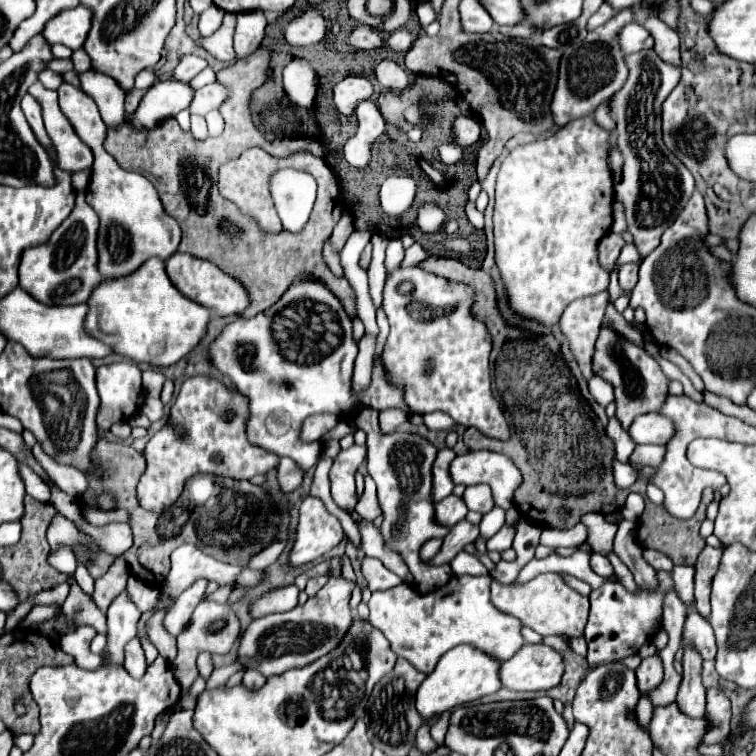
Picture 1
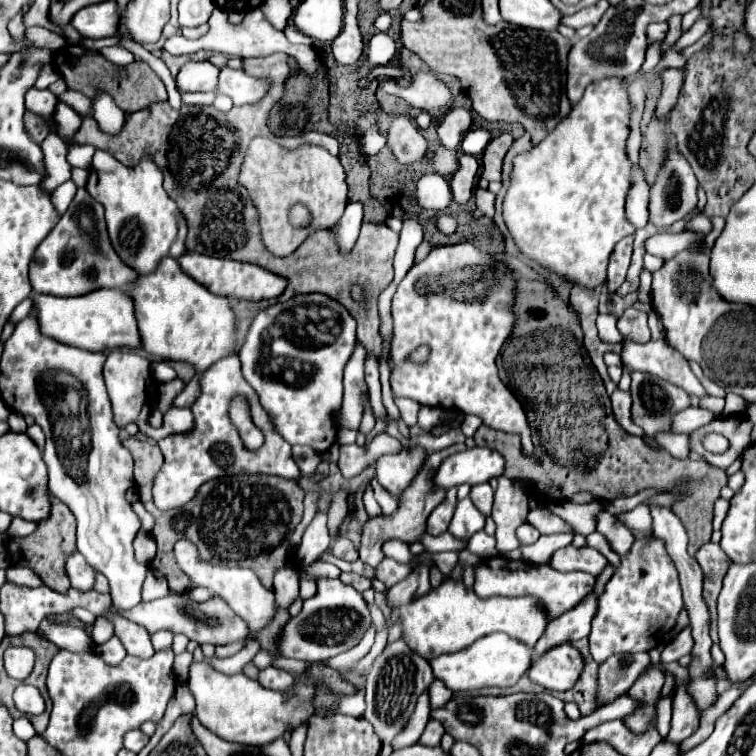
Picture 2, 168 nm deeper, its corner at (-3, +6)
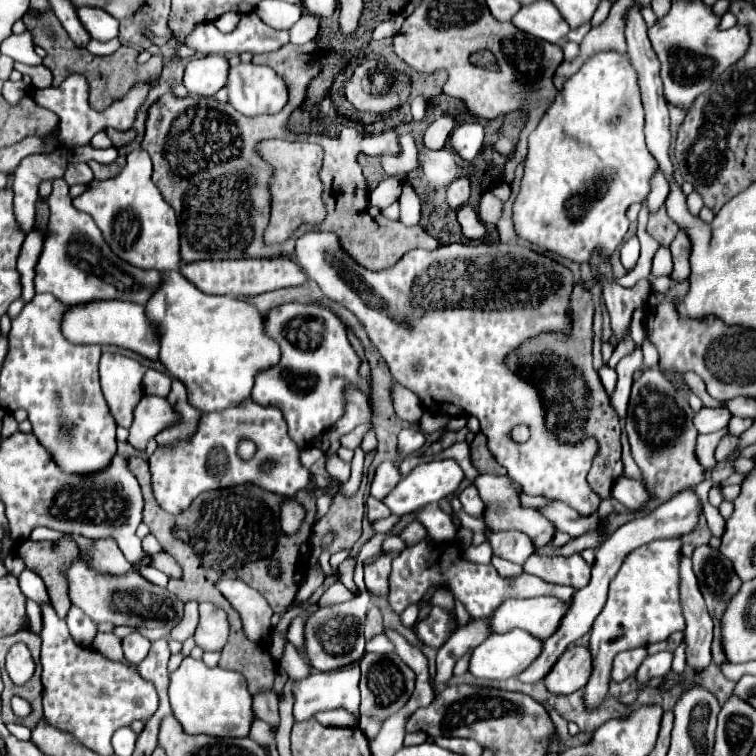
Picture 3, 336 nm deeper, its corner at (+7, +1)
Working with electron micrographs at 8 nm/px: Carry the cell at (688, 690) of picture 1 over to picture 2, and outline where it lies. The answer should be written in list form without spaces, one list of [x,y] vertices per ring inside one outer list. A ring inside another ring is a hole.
[[[685,685],[677,687],[677,695],[673,701],[673,719],[671,719],[671,731],[663,741],[669,743],[681,743],[689,735],[693,735],[699,727],[699,713],[693,703],[693,699],[687,693]]]

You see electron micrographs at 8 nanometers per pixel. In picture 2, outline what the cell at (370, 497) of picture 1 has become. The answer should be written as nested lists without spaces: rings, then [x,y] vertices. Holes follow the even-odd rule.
[[[377,479],[371,481],[371,487],[373,487],[373,493],[375,493],[375,501],[381,505],[383,513],[385,513],[385,515],[387,515],[387,513],[393,513],[393,511],[395,511],[395,505],[397,505],[397,499],[395,499],[393,495],[389,495],[389,493],[377,483]]]

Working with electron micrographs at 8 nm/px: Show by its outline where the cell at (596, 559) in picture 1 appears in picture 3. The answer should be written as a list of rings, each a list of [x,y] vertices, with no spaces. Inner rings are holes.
[[[531,554],[527,562],[523,564],[523,570],[527,574],[535,574],[545,582],[551,584],[567,584],[575,590],[583,588],[589,582],[591,566],[585,562],[581,554],[573,556],[541,556]]]

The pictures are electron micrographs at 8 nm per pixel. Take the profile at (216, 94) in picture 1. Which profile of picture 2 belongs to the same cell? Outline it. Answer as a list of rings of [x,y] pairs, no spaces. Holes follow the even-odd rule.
[[[221,69],[219,75],[219,89],[217,93],[225,93],[233,99],[235,105],[251,105],[259,103],[271,89],[269,77],[253,77],[243,69]]]

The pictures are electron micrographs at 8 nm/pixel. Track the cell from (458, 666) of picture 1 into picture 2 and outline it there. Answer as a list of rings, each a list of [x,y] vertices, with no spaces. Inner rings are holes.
[[[505,633],[481,637],[471,647],[451,655],[439,655],[429,661],[437,679],[443,679],[451,691],[477,691],[483,687],[511,687],[533,665],[533,649],[521,641],[513,641]]]

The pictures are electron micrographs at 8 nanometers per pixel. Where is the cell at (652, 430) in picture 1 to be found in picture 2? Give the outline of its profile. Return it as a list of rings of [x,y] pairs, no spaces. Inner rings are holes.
[[[689,407],[673,417],[673,433],[693,433],[695,429],[711,423],[713,419],[717,419],[713,411],[701,407]]]

